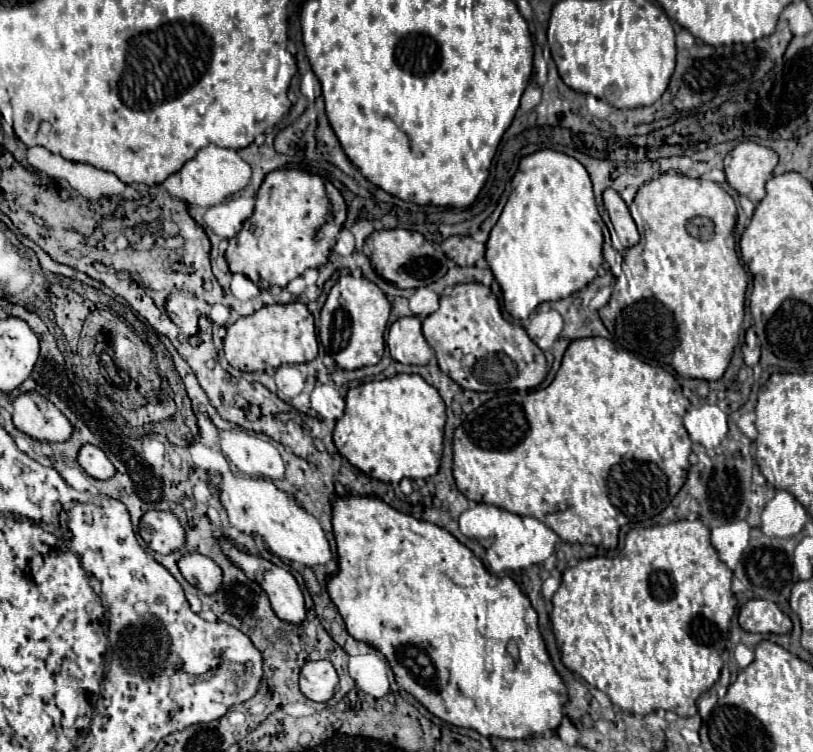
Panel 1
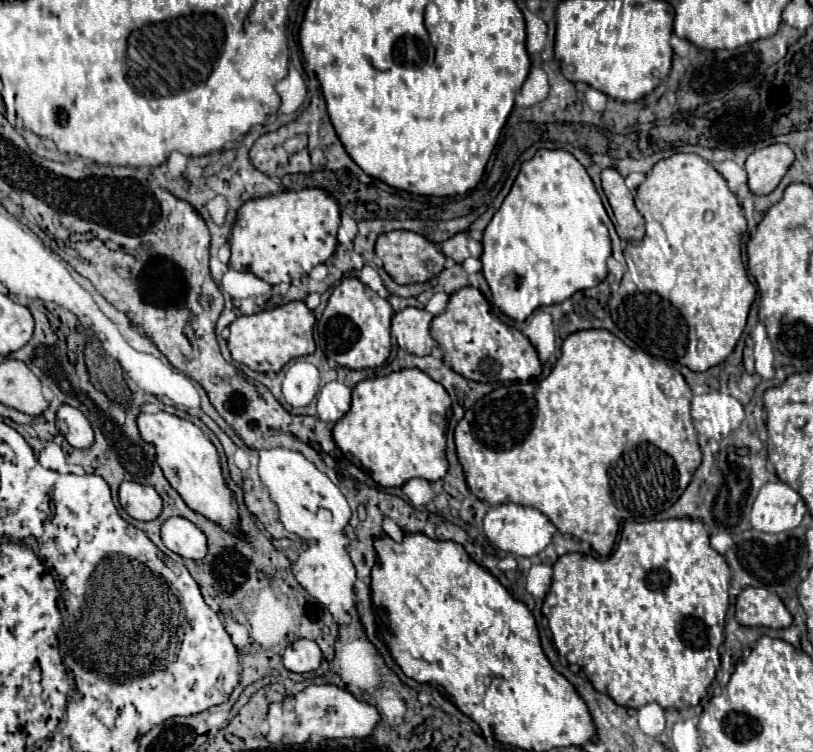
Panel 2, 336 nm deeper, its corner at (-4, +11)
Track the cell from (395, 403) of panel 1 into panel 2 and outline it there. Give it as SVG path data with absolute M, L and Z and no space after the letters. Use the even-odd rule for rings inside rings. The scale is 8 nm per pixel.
M415 367L401 369L385 377L365 379L355 385L351 409L335 423L333 439L347 459L353 461L357 457L359 463L369 471L369 475L383 487L401 487L413 477L437 481L447 473L449 467L445 459L445 421L449 403L451 401L443 385Z

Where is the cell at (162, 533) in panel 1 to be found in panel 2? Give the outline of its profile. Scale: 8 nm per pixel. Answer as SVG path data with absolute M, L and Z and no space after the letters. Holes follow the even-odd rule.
M125 481L119 487L119 501L123 509L137 521L155 521L163 511L163 499L147 485Z

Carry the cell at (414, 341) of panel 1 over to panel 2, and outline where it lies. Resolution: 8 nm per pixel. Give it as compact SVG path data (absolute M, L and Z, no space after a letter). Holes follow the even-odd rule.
M407 307L393 317L391 335L399 341L399 347L413 355L429 355L437 341L429 333L433 315L425 309Z

